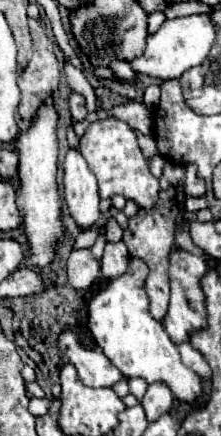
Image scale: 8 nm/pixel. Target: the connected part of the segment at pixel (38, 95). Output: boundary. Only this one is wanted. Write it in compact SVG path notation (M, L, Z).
M31 18L29 30L33 36L33 58L19 76L19 88L21 88L19 116L25 122L31 122L39 104L51 98L51 94L57 90L61 76L57 58L53 54L53 44L47 38L41 22Z

